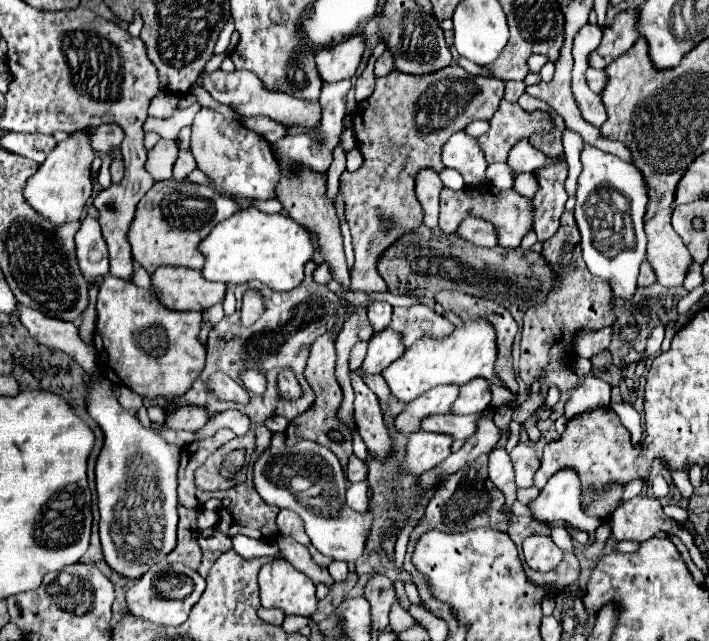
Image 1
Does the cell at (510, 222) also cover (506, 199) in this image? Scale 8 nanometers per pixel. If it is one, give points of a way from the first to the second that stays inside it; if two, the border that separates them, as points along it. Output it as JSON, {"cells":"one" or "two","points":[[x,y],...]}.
{"cells":"one","points":[[510,211]]}

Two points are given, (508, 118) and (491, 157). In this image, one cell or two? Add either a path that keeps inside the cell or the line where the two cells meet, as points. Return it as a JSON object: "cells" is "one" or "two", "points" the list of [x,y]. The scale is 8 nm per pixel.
{"cells":"one","points":[[496,127]]}

